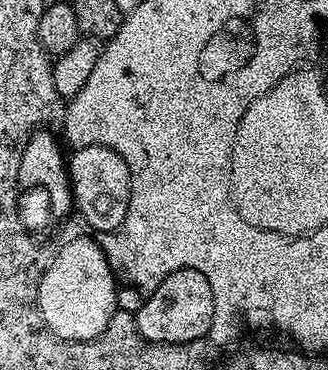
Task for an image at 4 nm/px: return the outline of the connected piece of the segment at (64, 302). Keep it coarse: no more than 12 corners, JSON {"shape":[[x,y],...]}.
{"shape":[[103,249],[34,258],[34,319],[70,347],[118,313]]}

